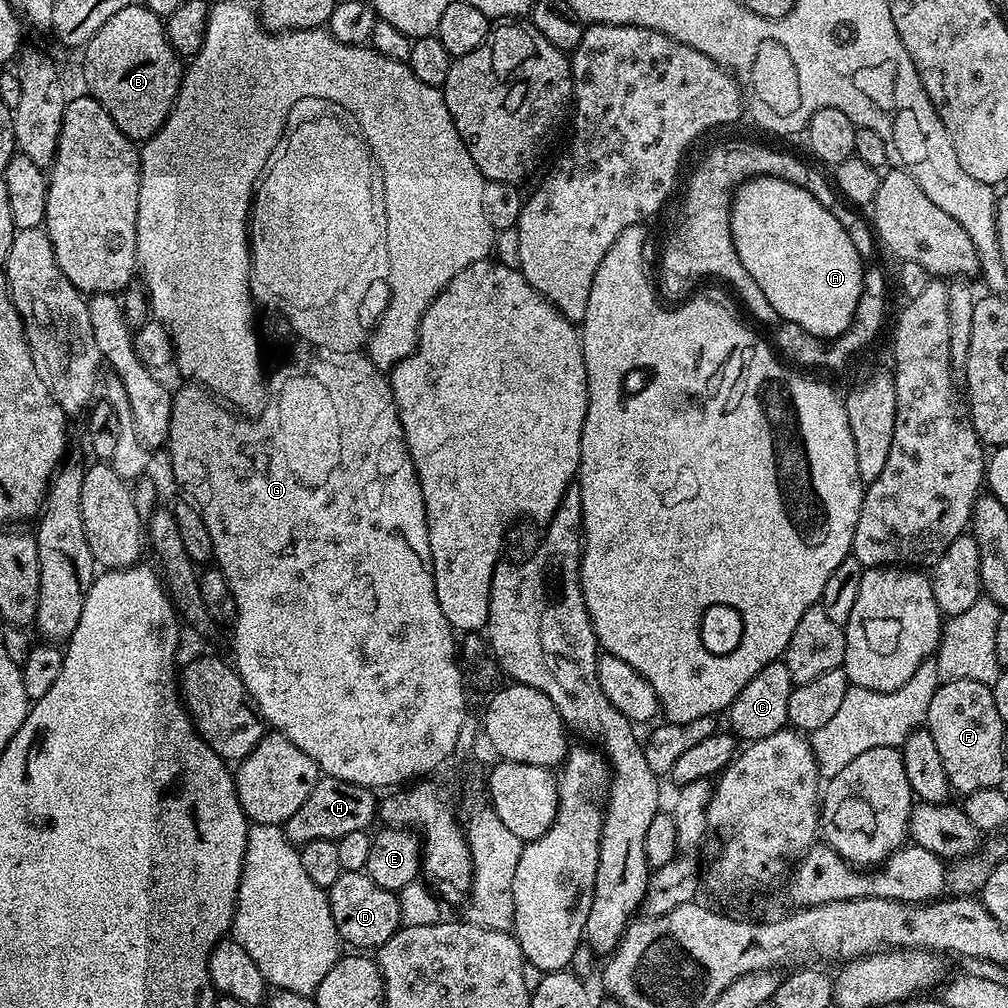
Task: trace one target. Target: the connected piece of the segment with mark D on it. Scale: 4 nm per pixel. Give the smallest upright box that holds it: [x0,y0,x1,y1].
[326,871,402,950]

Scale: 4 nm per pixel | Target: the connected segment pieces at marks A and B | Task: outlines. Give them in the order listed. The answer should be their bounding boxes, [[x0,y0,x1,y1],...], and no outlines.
[[728,176,866,342],[83,3,182,142]]

